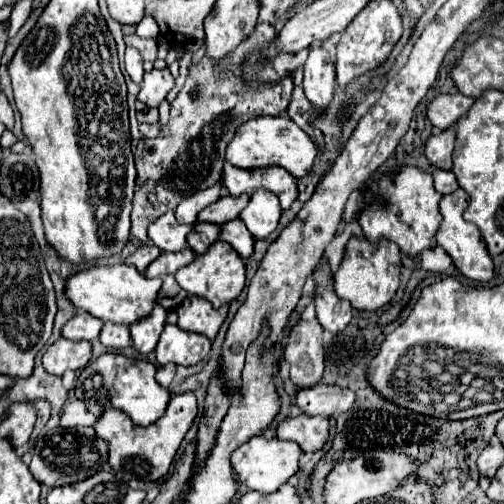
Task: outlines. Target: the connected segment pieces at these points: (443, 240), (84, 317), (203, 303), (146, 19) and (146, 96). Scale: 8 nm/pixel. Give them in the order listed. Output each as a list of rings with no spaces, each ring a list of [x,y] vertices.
[[[457,188],[455,192],[445,194],[441,198],[439,208],[441,208],[443,220],[441,220],[441,226],[439,226],[437,234],[435,234],[437,244],[451,256],[453,264],[457,266],[457,270],[465,278],[477,280],[477,282],[489,282],[493,278],[493,260],[491,260],[491,256],[489,256],[489,252],[485,248],[485,242],[483,242],[477,226],[463,220],[463,212],[467,208],[467,192],[463,188]]]
[[[79,310],[63,328],[61,334],[67,340],[95,340],[99,336],[99,330],[103,328],[103,322],[83,310]]]
[[[187,296],[179,308],[175,310],[179,320],[179,328],[189,330],[189,332],[197,332],[207,336],[209,340],[213,340],[221,328],[221,324],[227,318],[227,304],[223,304],[221,308],[213,308],[205,298],[199,296]]]
[[[143,16],[136,27],[136,34],[140,37],[157,38],[159,36],[159,26],[151,16]]]
[[[153,68],[151,72],[145,72],[145,80],[137,98],[147,106],[159,106],[165,100],[167,92],[173,88],[173,84],[175,80],[167,68],[163,70]]]

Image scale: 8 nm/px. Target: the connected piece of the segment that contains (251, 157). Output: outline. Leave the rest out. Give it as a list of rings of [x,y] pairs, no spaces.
[[[259,116],[241,124],[227,146],[227,160],[239,168],[281,166],[295,178],[303,178],[315,160],[317,148],[313,140],[287,116]]]

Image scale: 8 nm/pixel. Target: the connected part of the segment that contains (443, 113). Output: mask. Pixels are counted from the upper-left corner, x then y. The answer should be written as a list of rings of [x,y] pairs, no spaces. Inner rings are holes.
[[[459,92],[457,94],[439,94],[427,106],[427,118],[435,128],[447,130],[447,128],[455,126],[459,116],[463,116],[465,110],[471,108],[473,102],[475,102],[473,98],[463,96]]]

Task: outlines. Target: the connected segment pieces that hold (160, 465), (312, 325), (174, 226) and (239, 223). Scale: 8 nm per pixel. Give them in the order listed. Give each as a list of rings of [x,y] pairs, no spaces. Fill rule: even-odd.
[[[187,392],[181,396],[171,396],[165,414],[151,426],[145,426],[145,428],[135,426],[131,418],[127,418],[127,414],[113,408],[105,408],[103,414],[97,418],[97,422],[93,424],[93,428],[95,428],[95,434],[103,438],[109,446],[109,466],[117,478],[121,480],[137,478],[145,482],[147,480],[155,482],[169,472],[169,466],[177,454],[177,448],[183,436],[187,434],[187,430],[191,428],[195,416],[197,416],[197,400],[193,392]]]
[[[299,320],[291,326],[285,350],[285,360],[291,364],[291,380],[295,386],[315,386],[323,376],[323,328],[313,320]]]
[[[165,212],[163,216],[159,216],[147,230],[149,240],[161,248],[163,252],[179,252],[185,248],[185,238],[191,232],[191,226],[183,226],[179,222],[175,222],[173,212]]]
[[[239,218],[221,224],[219,240],[229,242],[231,248],[235,248],[235,252],[237,252],[243,260],[247,260],[247,258],[253,254],[253,244],[255,244],[255,240],[253,240],[251,232],[243,226],[243,220],[239,220]]]

